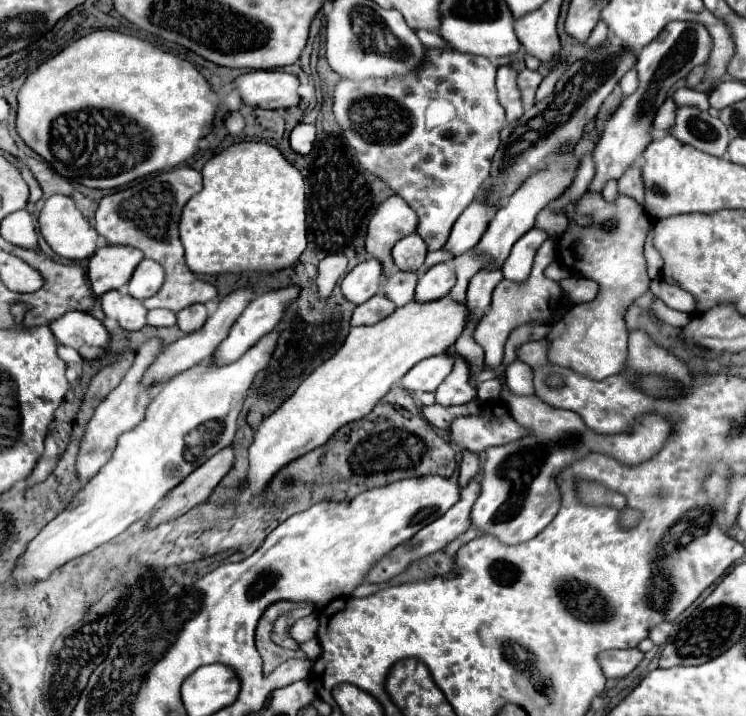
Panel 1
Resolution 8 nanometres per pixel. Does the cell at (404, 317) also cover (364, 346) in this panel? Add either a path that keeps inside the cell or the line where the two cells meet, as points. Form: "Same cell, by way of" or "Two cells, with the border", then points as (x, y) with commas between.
Same cell, by way of (372, 341)

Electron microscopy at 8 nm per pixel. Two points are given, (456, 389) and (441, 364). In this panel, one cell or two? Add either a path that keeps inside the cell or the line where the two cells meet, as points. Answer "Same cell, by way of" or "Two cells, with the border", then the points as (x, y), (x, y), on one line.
Two cells, with the border (436, 391), (446, 380), (446, 377), (449, 377), (450, 373), (454, 370), (455, 356), (447, 354)

